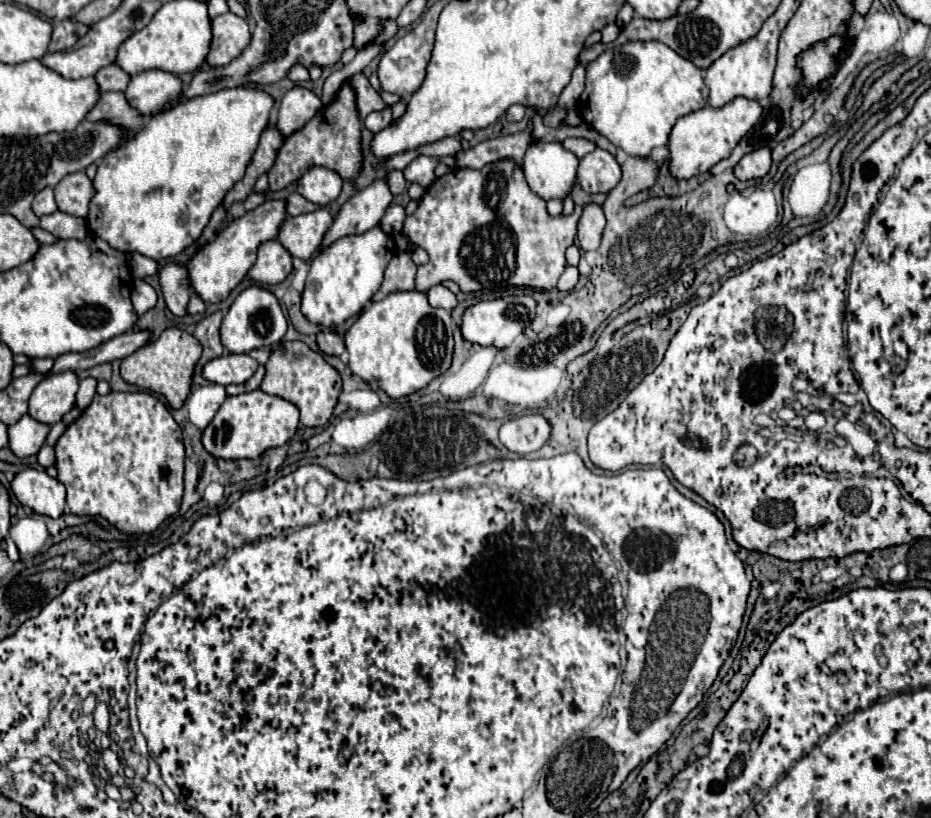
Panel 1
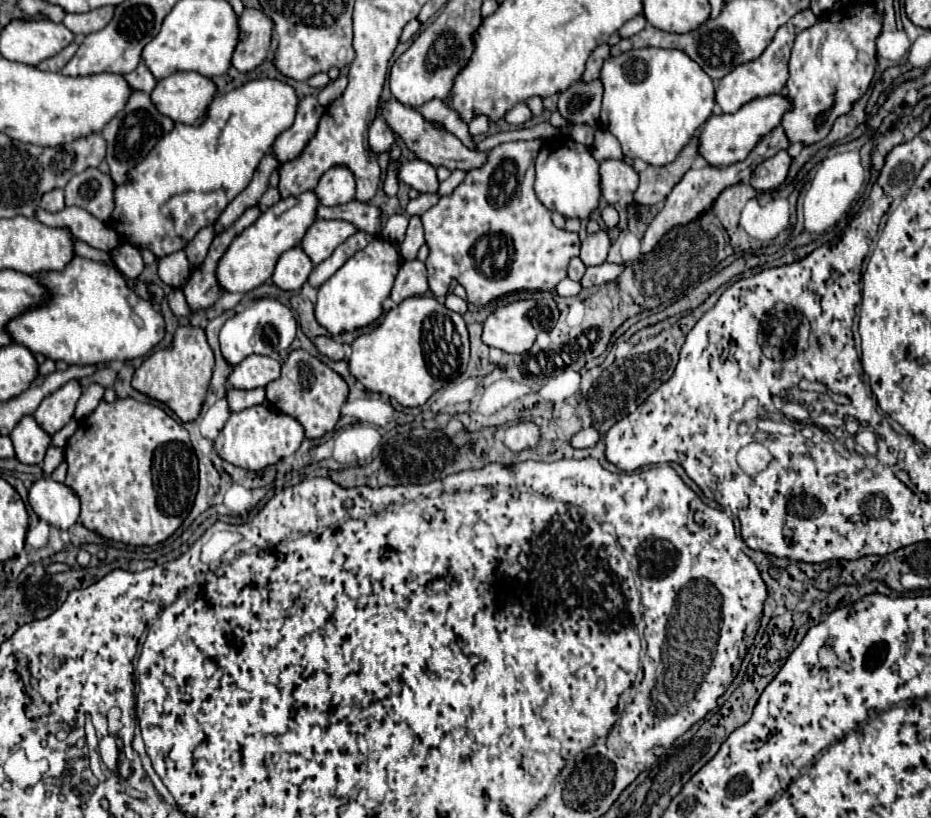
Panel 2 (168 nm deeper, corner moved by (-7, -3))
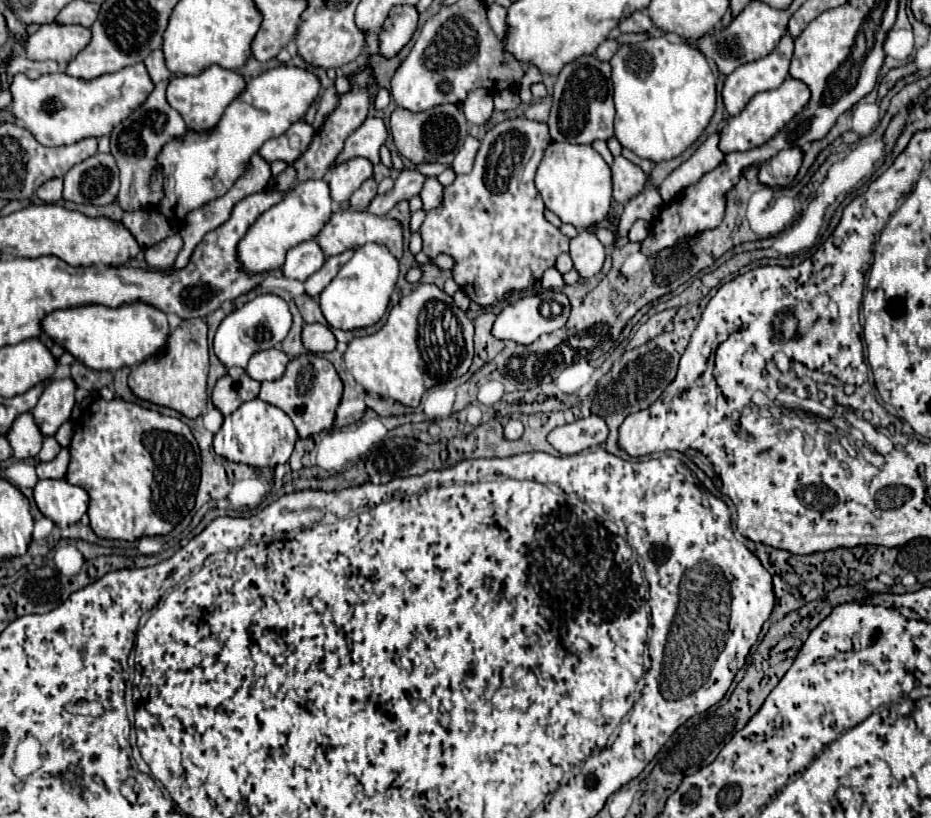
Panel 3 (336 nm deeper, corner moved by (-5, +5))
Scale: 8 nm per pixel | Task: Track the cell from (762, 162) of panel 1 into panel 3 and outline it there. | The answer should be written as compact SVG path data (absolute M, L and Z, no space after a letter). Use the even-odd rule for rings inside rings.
M797 147L779 151L775 157L761 163L759 181L769 187L789 185L801 167L801 157L803 157L803 153Z

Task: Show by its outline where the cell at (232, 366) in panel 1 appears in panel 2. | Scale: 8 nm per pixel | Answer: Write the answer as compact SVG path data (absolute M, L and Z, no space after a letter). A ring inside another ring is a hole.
M249 355L237 367L233 367L229 383L235 389L255 389L265 387L279 375L281 375L281 361L275 361L265 355Z

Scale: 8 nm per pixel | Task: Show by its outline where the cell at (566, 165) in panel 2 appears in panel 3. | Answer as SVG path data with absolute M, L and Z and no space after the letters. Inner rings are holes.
M549 143L535 175L535 187L549 211L559 215L563 223L585 229L603 221L611 205L611 169L591 145Z

